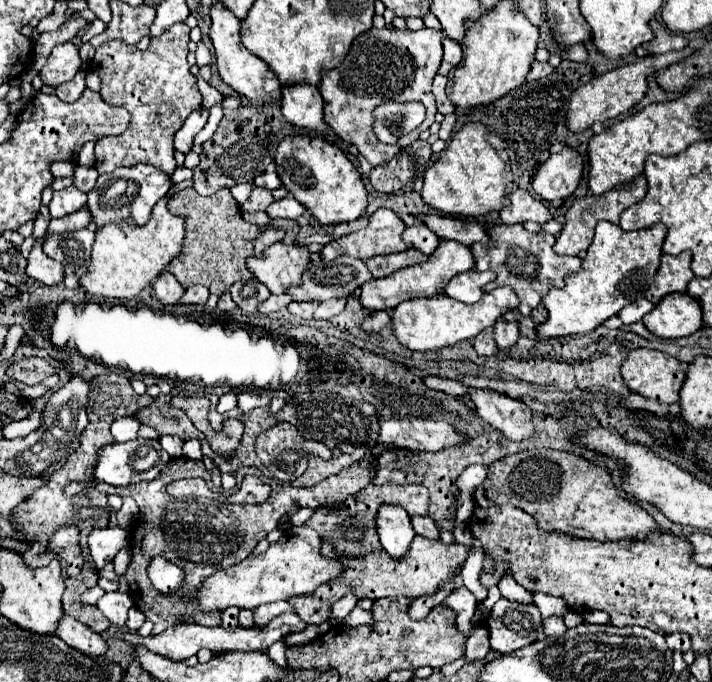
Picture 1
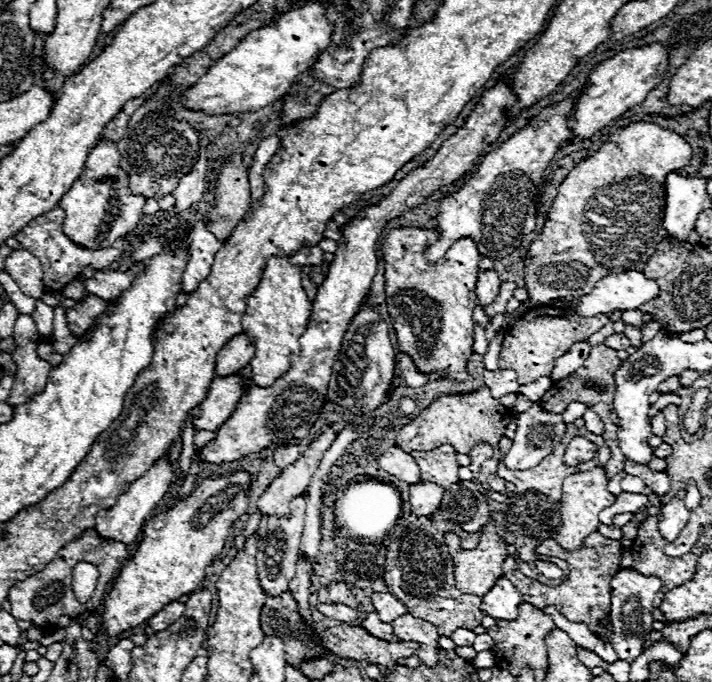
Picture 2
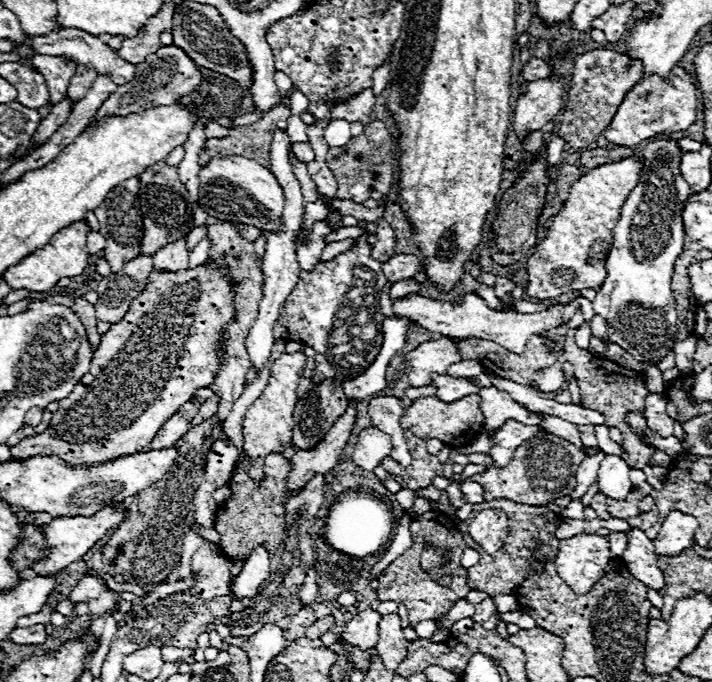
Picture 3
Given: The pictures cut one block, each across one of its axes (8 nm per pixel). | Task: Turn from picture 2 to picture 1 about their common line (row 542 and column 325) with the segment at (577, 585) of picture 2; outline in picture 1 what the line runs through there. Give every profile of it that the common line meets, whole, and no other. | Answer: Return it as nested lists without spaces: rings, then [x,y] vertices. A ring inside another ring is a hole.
[[[416,534],[410,544],[408,556],[404,556],[404,560],[392,560],[392,556],[388,556],[388,552],[384,550],[370,552],[364,558],[346,558],[344,560],[334,552],[334,546],[330,542],[322,544],[322,556],[334,558],[340,564],[344,564],[344,572],[340,572],[336,580],[330,580],[328,584],[322,584],[320,588],[316,588],[312,596],[294,596],[292,600],[288,600],[306,624],[326,622],[332,604],[338,598],[342,598],[346,592],[352,592],[358,598],[372,598],[372,600],[386,598],[386,596],[408,596],[408,598],[432,596],[436,594],[436,588],[440,582],[448,582],[452,572],[462,568],[468,556],[468,548],[464,548],[462,544],[444,546],[440,540],[428,540]]]

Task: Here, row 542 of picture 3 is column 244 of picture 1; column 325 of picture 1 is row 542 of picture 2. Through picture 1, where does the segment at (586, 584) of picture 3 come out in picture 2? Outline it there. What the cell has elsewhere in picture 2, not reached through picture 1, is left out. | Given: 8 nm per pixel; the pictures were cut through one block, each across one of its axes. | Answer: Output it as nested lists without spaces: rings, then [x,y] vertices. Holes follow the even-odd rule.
[[[594,468],[588,472],[580,472],[580,474],[572,474],[564,480],[562,484],[562,500],[560,500],[560,514],[562,514],[562,522],[556,526],[554,530],[554,538],[564,550],[574,552],[576,548],[580,548],[580,544],[584,544],[584,540],[598,530],[598,514],[614,504],[614,494],[610,494],[606,490],[608,478],[604,474],[604,468]]]

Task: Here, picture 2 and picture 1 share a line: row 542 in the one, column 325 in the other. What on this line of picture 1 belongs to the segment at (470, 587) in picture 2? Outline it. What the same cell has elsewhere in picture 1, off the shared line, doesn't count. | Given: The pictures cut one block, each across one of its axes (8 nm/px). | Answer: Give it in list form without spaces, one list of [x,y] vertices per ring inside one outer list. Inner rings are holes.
[[[366,456],[360,462],[350,464],[348,468],[342,468],[338,474],[328,476],[326,480],[322,480],[320,484],[312,486],[312,488],[290,488],[290,486],[282,486],[266,476],[262,476],[262,480],[266,484],[270,484],[272,492],[270,498],[262,504],[254,504],[254,506],[240,506],[240,508],[218,508],[218,506],[208,506],[208,500],[200,500],[206,504],[198,504],[198,514],[196,514],[196,504],[190,506],[190,502],[186,500],[176,500],[170,498],[166,494],[166,486],[174,480],[180,478],[204,478],[209,489],[211,490],[211,476],[206,472],[202,462],[196,460],[188,460],[188,458],[176,458],[174,460],[174,472],[158,476],[152,482],[140,482],[140,484],[130,484],[130,486],[110,486],[105,482],[90,482],[90,484],[82,484],[82,482],[70,482],[64,488],[66,496],[74,496],[78,492],[84,490],[84,486],[94,486],[97,490],[107,495],[130,496],[136,500],[138,504],[138,518],[134,522],[134,528],[144,528],[144,538],[142,540],[130,540],[130,552],[132,552],[132,562],[124,574],[124,578],[128,580],[130,586],[130,594],[136,600],[136,606],[142,612],[148,612],[148,598],[158,598],[160,592],[150,584],[148,576],[146,576],[146,568],[152,556],[164,556],[166,560],[170,560],[172,564],[180,566],[186,574],[186,588],[190,592],[196,590],[196,586],[200,586],[210,574],[214,574],[216,570],[228,568],[244,558],[248,558],[252,554],[252,550],[256,548],[256,544],[266,538],[266,534],[272,528],[280,528],[286,522],[290,522],[290,518],[304,506],[310,508],[318,508],[318,506],[328,506],[328,508],[336,508],[340,510],[344,506],[346,496],[360,492],[362,488],[366,488],[372,482],[374,476],[374,468],[372,468],[372,460],[374,456]]]

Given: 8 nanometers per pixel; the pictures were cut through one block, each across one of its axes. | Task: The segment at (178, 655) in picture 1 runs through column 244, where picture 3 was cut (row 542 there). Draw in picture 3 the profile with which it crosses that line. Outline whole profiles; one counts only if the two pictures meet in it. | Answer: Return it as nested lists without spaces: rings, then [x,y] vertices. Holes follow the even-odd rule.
[[[632,528],[628,532],[628,546],[624,550],[622,560],[628,572],[644,586],[654,590],[664,588],[664,576],[656,564],[656,552],[652,540],[640,528]]]

